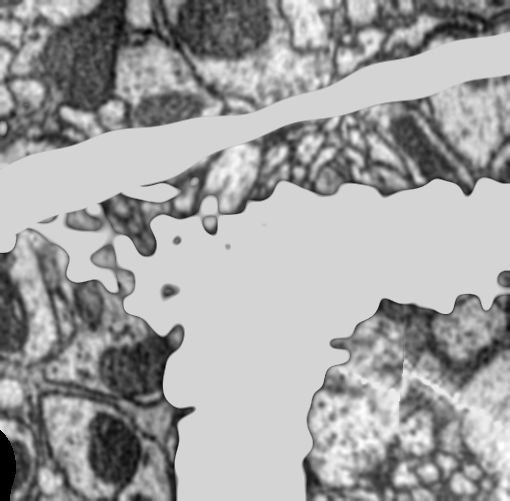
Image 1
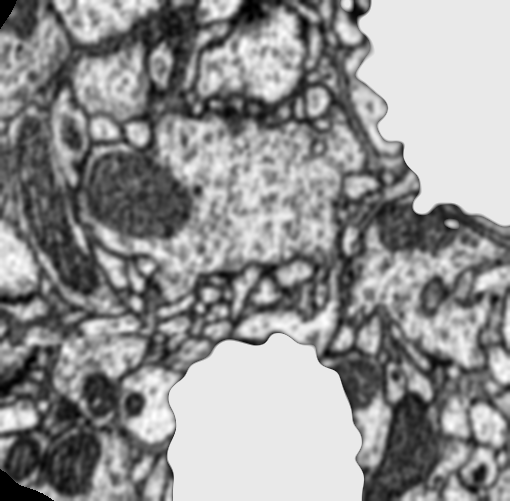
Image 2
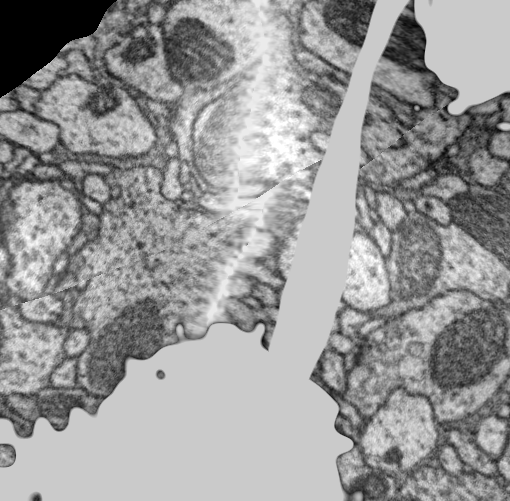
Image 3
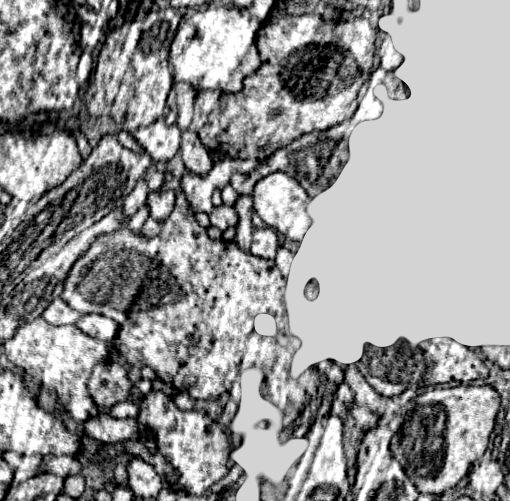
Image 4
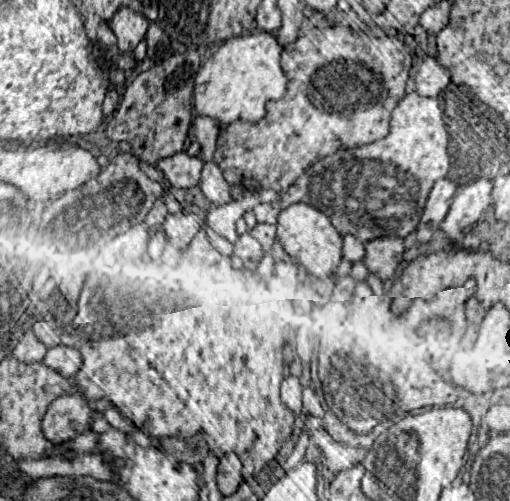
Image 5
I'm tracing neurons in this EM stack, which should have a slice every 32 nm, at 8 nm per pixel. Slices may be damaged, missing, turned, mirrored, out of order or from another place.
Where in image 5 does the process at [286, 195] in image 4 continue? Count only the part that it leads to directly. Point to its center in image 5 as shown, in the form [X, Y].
[305, 234]

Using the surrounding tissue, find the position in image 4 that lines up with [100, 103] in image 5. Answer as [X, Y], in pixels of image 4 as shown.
[75, 67]

